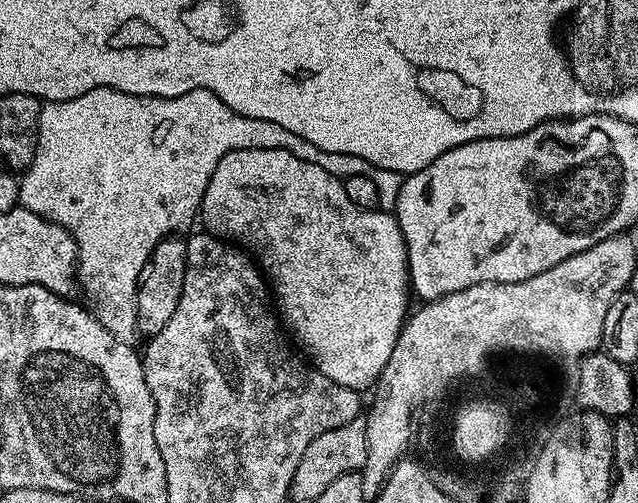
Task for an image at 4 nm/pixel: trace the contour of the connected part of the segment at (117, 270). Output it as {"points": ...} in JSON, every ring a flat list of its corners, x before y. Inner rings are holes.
{"points":[[93,88,93,92,85,92,85,96,77,96,73,100,64,102,43,102,41,116,39,117,39,139,35,145,35,155,31,165,22,171,19,183,19,206,24,210,33,212,45,220,55,222,65,228,70,241,79,249,77,253,77,282,83,285,83,294,87,297,86,305,95,319,113,332,117,340,134,343,137,338,137,308,135,307,135,292,139,289,139,280,143,277,143,269,157,244,165,237,178,235,191,221,198,219,203,204,203,193,209,188,209,180,213,176,213,168,221,164,221,156,231,150,284,150,293,152,293,156,301,156,301,160,309,160,321,168,331,166,327,162,327,152,309,144,309,140,301,140,301,136,293,136,289,128,281,128,281,124,269,124,269,120,257,120,249,116,235,114,216,94,208,90,194,90,185,92,183,96,172,98,150,98,149,96,133,96,129,92,121,92,113,88]]}

